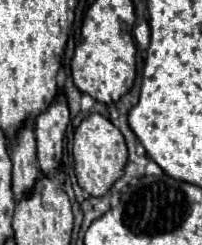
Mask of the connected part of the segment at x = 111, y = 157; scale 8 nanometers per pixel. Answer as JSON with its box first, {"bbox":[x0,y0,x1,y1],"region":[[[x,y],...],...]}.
{"bbox":[73,113,127,197],"region":[[[91,113],[81,121],[75,129],[73,139],[73,167],[79,181],[79,187],[93,197],[103,197],[109,193],[111,185],[123,175],[123,167],[127,163],[127,145],[121,131],[103,115]]]}

